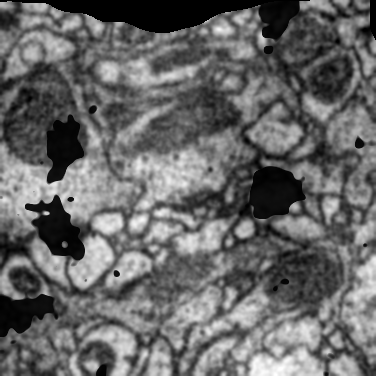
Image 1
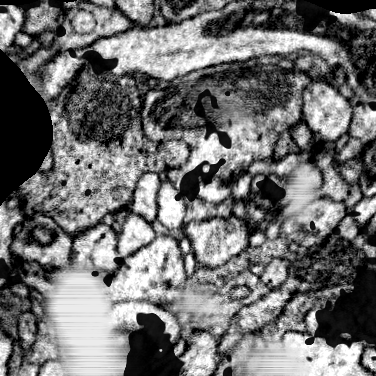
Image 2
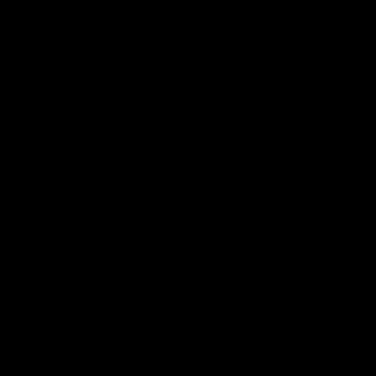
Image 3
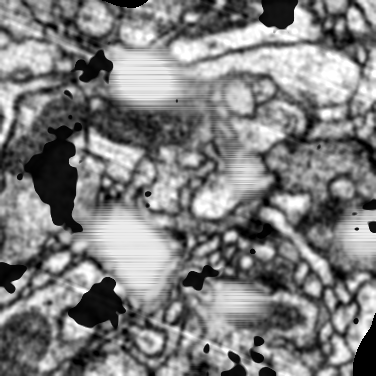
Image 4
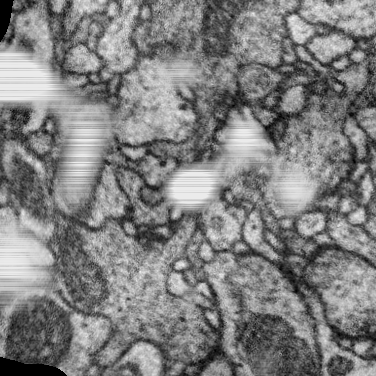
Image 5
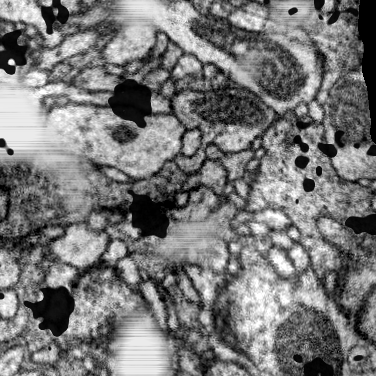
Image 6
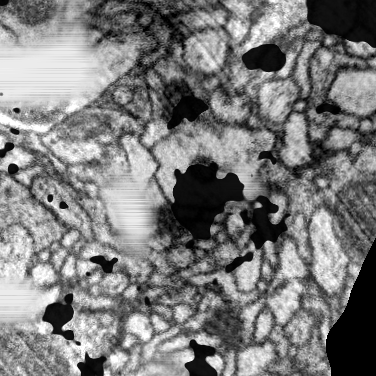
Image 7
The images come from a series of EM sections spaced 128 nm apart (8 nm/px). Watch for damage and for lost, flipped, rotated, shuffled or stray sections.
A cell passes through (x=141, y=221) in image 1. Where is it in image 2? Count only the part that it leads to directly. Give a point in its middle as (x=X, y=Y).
(x=170, y=205)

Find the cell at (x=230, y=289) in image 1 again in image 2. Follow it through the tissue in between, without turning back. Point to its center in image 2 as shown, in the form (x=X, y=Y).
(x=277, y=271)

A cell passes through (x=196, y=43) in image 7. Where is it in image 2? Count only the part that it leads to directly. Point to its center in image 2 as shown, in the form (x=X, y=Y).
(x=326, y=114)

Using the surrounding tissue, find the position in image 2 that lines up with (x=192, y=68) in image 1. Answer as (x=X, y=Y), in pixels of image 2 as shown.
(x=249, y=37)

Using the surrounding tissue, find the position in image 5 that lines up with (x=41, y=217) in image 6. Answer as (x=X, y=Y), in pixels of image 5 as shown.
(x=249, y=70)

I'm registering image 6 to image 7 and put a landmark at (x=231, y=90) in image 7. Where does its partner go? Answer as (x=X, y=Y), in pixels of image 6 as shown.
(x=106, y=64)

